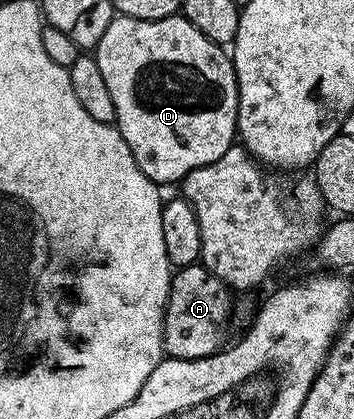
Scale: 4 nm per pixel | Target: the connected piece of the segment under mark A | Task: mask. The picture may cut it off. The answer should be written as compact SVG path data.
M197 262L179 269L172 277L168 305L164 311L164 350L174 360L197 360L213 356L225 347L228 311L232 296L228 285Z

